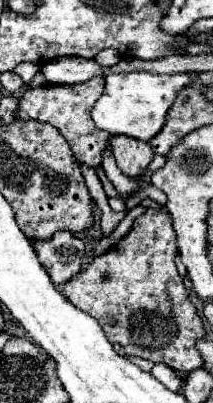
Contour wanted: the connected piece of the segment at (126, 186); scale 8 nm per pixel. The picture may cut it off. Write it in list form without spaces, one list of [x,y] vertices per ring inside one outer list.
[[[107,150],[105,156],[103,156],[103,170],[105,170],[107,178],[113,182],[115,190],[117,190],[121,196],[129,196],[129,194],[133,194],[133,192],[141,186],[141,180],[139,180],[139,178],[129,178],[127,174],[123,174],[123,172],[117,168],[111,150]]]

